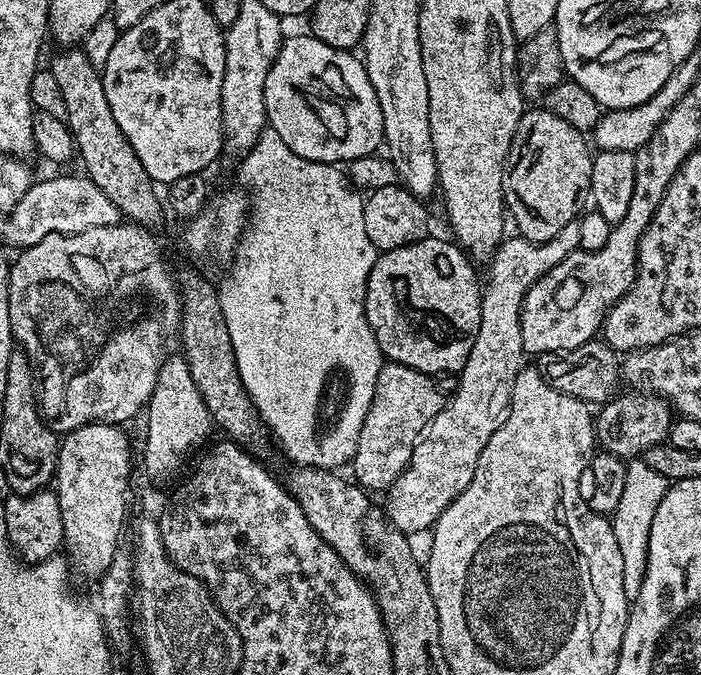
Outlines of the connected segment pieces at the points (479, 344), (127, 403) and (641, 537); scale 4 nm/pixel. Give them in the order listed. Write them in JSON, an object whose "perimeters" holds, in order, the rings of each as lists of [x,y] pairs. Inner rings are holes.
{"perimeters":[[[[574,219],[566,226],[562,226],[562,230],[554,234],[554,238],[541,244],[530,242],[525,236],[512,234],[501,240],[497,246],[487,265],[488,280],[486,276],[482,284],[480,297],[482,322],[478,326],[478,334],[470,341],[472,349],[469,350],[468,356],[463,357],[464,369],[458,374],[457,380],[460,381],[456,384],[456,393],[453,396],[451,393],[445,399],[444,408],[438,410],[438,414],[434,414],[434,418],[430,418],[430,422],[420,431],[406,470],[402,470],[402,474],[393,482],[391,488],[387,489],[388,501],[383,501],[382,507],[388,521],[399,532],[427,533],[435,525],[436,519],[446,510],[446,506],[450,506],[450,502],[454,502],[454,498],[458,498],[458,494],[462,494],[462,490],[470,486],[470,478],[474,478],[474,470],[478,466],[478,458],[482,458],[482,450],[486,450],[486,442],[494,438],[494,430],[498,430],[498,426],[502,426],[502,422],[508,416],[514,378],[525,363],[526,353],[522,342],[520,315],[526,294],[532,289],[536,280],[545,276],[551,268],[558,266],[558,262],[562,262],[569,254],[580,248],[579,226],[579,219]]],[[[121,222],[105,228],[91,228],[73,236],[66,234],[50,234],[42,238],[34,246],[23,249],[17,260],[11,261],[8,269],[8,289],[10,290],[10,326],[12,339],[22,349],[24,357],[31,362],[33,369],[38,373],[38,391],[36,404],[40,407],[40,417],[44,423],[57,434],[67,434],[84,424],[123,425],[123,420],[132,420],[136,415],[145,411],[149,398],[152,397],[154,386],[158,382],[161,366],[170,355],[168,340],[175,341],[180,330],[182,317],[182,301],[178,291],[178,284],[172,281],[168,273],[168,264],[164,261],[164,252],[156,241],[155,231],[149,230],[143,224]]],[[[636,458],[628,464],[626,486],[618,502],[618,510],[612,512],[610,519],[614,538],[618,538],[618,550],[622,553],[622,590],[626,590],[626,598],[630,602],[636,601],[638,590],[642,590],[650,542],[650,522],[654,522],[658,502],[662,502],[669,487],[670,481],[662,474],[658,474],[658,470],[653,470],[644,459]]]]}

